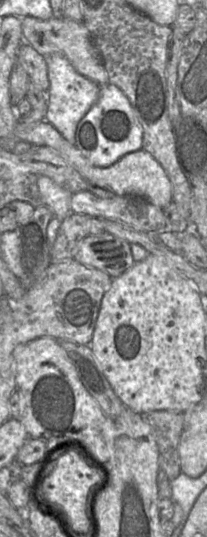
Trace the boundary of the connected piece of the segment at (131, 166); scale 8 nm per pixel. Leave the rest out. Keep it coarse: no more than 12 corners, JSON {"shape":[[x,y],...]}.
{"shape":[[45,120],[19,139],[54,149],[90,184],[160,208],[172,201],[165,170],[144,150],[90,164]]}

